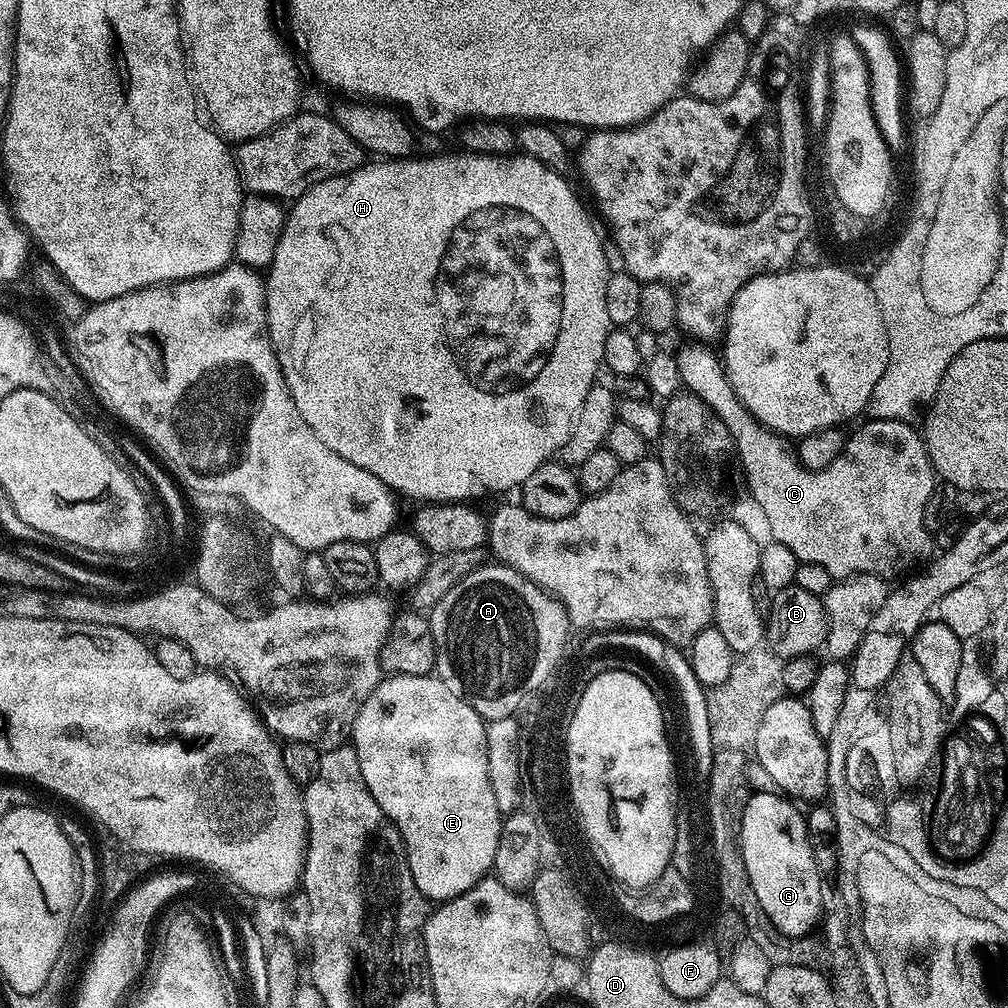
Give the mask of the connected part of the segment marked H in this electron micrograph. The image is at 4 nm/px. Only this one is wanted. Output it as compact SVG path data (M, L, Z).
M463 154L464 156L426 156L423 158L376 158L366 162L358 170L347 172L341 176L330 178L326 182L318 182L306 194L302 194L287 209L284 217L284 229L278 238L278 250L274 254L270 271L266 276L266 306L268 307L268 336L272 339L272 348L280 363L282 374L286 378L286 386L290 390L290 398L294 398L294 406L298 406L298 414L306 418L306 426L334 450L346 462L354 462L354 466L362 466L362 470L370 470L374 478L378 478L401 497L409 496L415 502L430 504L459 504L461 502L477 502L483 496L492 496L495 492L508 492L511 488L519 489L538 470L538 466L549 463L552 456L561 451L564 443L570 438L574 422L582 410L582 402L586 402L586 394L590 394L592 385L597 383L596 376L602 372L606 338L613 327L610 314L606 314L606 282L610 275L608 260L604 257L604 244L592 225L586 209L580 205L576 192L567 184L565 177L548 168L532 156L517 154L515 156L481 156L479 154Z

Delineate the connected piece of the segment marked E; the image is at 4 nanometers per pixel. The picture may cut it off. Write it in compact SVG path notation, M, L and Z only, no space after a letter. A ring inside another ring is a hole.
M432 674L381 679L354 718L350 743L358 754L362 778L374 794L374 802L398 826L408 847L415 882L432 902L452 900L470 890L493 871L496 863L502 813L494 802L494 790L490 790L485 723L460 693Z

